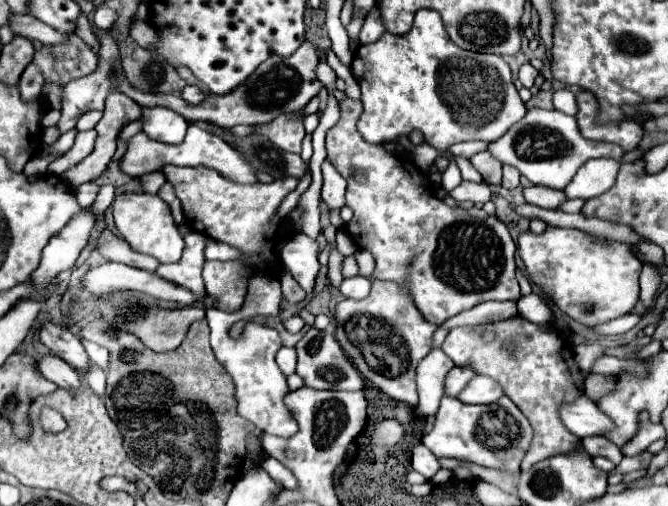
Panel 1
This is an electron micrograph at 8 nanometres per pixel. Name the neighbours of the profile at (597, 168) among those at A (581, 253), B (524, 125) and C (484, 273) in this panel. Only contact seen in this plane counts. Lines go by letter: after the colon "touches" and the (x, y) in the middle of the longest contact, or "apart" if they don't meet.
A: apart
B: touches (587, 161)
C: apart

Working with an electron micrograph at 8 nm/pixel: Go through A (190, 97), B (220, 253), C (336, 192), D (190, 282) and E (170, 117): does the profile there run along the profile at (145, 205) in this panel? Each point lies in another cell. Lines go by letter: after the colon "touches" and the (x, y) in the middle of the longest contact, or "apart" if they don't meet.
A: apart
B: apart
C: apart
D: touches (180, 256)
E: apart

